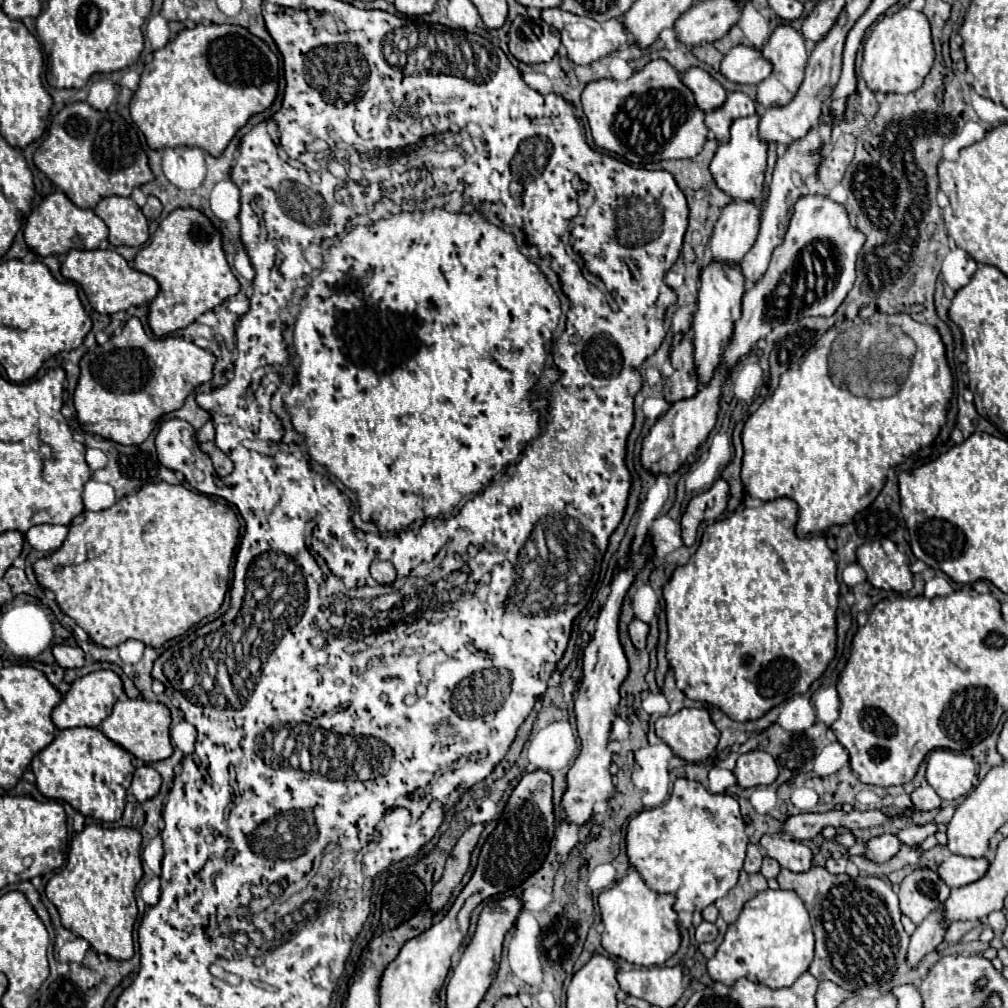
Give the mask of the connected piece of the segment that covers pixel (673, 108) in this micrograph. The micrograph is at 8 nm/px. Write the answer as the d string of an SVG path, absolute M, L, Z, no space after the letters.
M662 58L644 64L628 80L594 80L582 92L582 106L596 146L610 150L632 164L668 158L694 158L706 142L704 112L696 108L692 90Z

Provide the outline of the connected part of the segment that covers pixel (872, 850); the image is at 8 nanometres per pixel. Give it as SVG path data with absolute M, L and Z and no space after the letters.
M880 834L866 842L864 858L868 858L874 864L884 864L890 858L894 858L902 848L902 842L896 834Z

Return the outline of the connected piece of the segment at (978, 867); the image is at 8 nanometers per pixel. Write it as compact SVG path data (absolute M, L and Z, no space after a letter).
M952 854L938 866L936 872L950 888L954 888L954 886L966 886L982 878L984 872L988 870L988 864L990 864L988 858L964 858Z

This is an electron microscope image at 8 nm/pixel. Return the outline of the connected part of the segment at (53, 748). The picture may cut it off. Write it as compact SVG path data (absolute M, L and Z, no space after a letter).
M96 728L60 730L50 746L32 758L32 772L38 790L52 800L68 802L76 812L100 822L116 822L122 818L126 790L132 782L132 756L108 740Z

